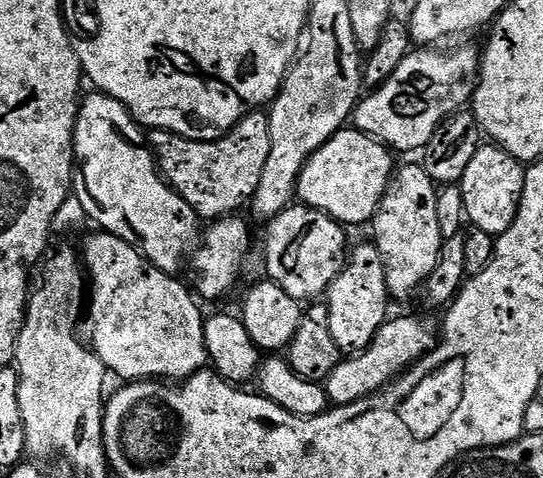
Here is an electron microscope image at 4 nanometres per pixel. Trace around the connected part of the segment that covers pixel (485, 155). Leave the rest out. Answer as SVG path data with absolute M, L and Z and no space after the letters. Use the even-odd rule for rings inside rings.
M495 144L480 145L458 185L464 197L466 218L471 226L495 237L503 235L511 228L519 211L525 180L525 166L518 159Z

